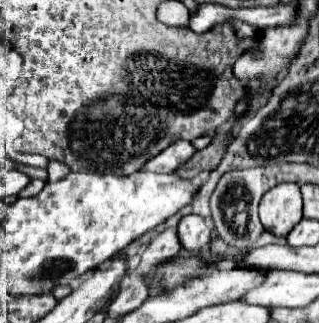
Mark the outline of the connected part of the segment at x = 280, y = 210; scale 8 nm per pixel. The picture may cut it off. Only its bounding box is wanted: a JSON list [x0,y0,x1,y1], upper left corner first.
[260,183,302,235]

